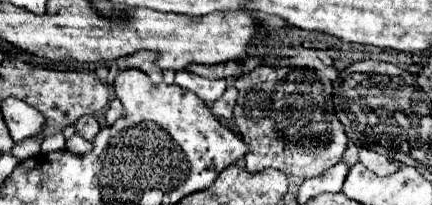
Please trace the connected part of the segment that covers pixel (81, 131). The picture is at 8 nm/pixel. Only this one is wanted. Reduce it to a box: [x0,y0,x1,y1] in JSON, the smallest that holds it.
[74,115,100,141]

